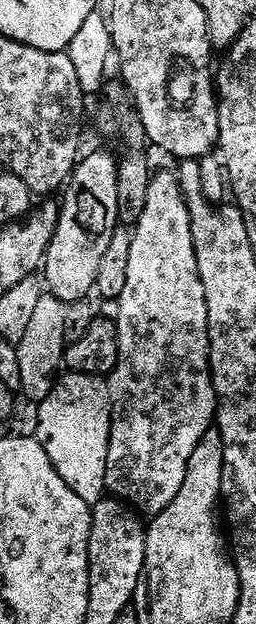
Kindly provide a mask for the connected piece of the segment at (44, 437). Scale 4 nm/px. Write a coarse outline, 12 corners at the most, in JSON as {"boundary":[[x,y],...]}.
{"boundary":[[66,372],[39,444],[88,503],[107,493],[110,388]]}

